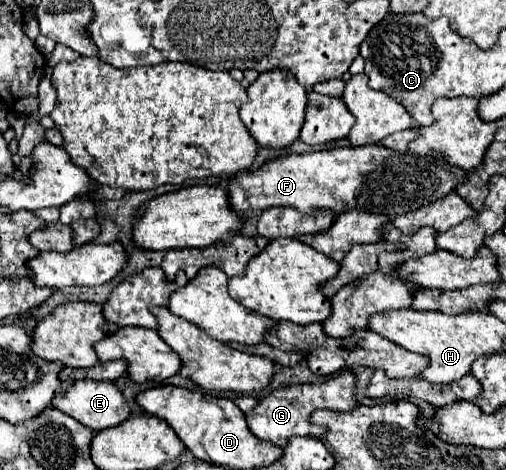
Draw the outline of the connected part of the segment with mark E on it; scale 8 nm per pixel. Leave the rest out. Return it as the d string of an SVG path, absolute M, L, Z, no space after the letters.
M89 379L75 381L65 393L53 397L51 405L55 409L59 409L61 413L77 419L81 425L85 425L93 431L115 427L115 425L123 423L129 417L129 405L123 399L121 391L113 383L107 383L107 381L89 381Z

